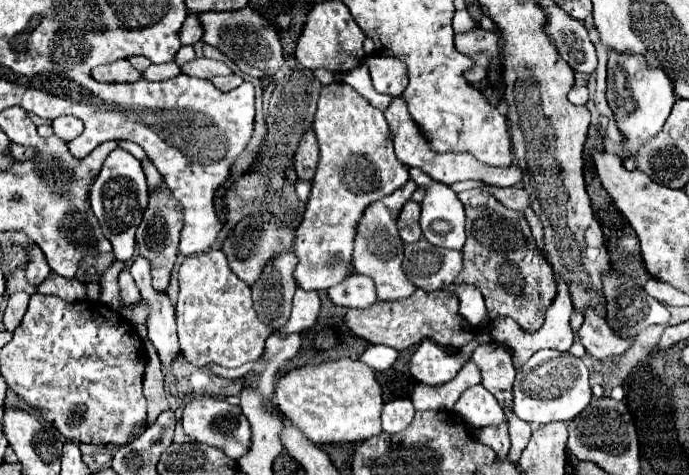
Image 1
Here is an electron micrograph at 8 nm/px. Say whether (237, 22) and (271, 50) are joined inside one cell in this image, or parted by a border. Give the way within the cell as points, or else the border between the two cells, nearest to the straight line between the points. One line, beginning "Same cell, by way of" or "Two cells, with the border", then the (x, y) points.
Same cell, by way of (253, 43)

